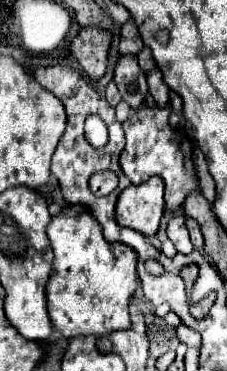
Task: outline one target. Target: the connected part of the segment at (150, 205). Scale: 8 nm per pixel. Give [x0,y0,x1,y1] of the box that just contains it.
[116,177,164,235]

